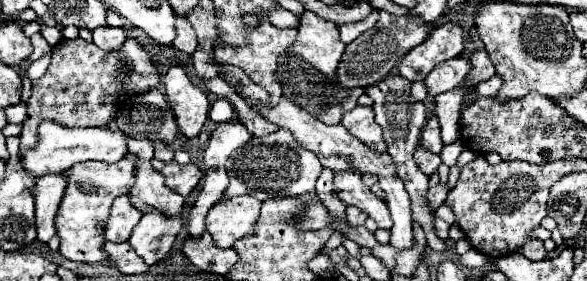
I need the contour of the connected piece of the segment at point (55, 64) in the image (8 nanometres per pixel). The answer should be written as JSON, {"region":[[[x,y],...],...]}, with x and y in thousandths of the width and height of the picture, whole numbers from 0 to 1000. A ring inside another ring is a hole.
{"region":[[[141,135],[104,142],[90,164],[87,228],[80,256],[56,292],[56,327],[46,363],[46,420],[36,441],[36,520],[32,555],[66,505],[63,456],[66,434],[87,427],[114,456],[152,456],[152,448],[186,448],[203,391],[210,391],[210,356],[223,335],[244,335],[244,320],[267,313],[274,299],[271,235],[261,221],[257,192],[230,142],[213,135],[203,178],[175,185],[162,157]]]}

